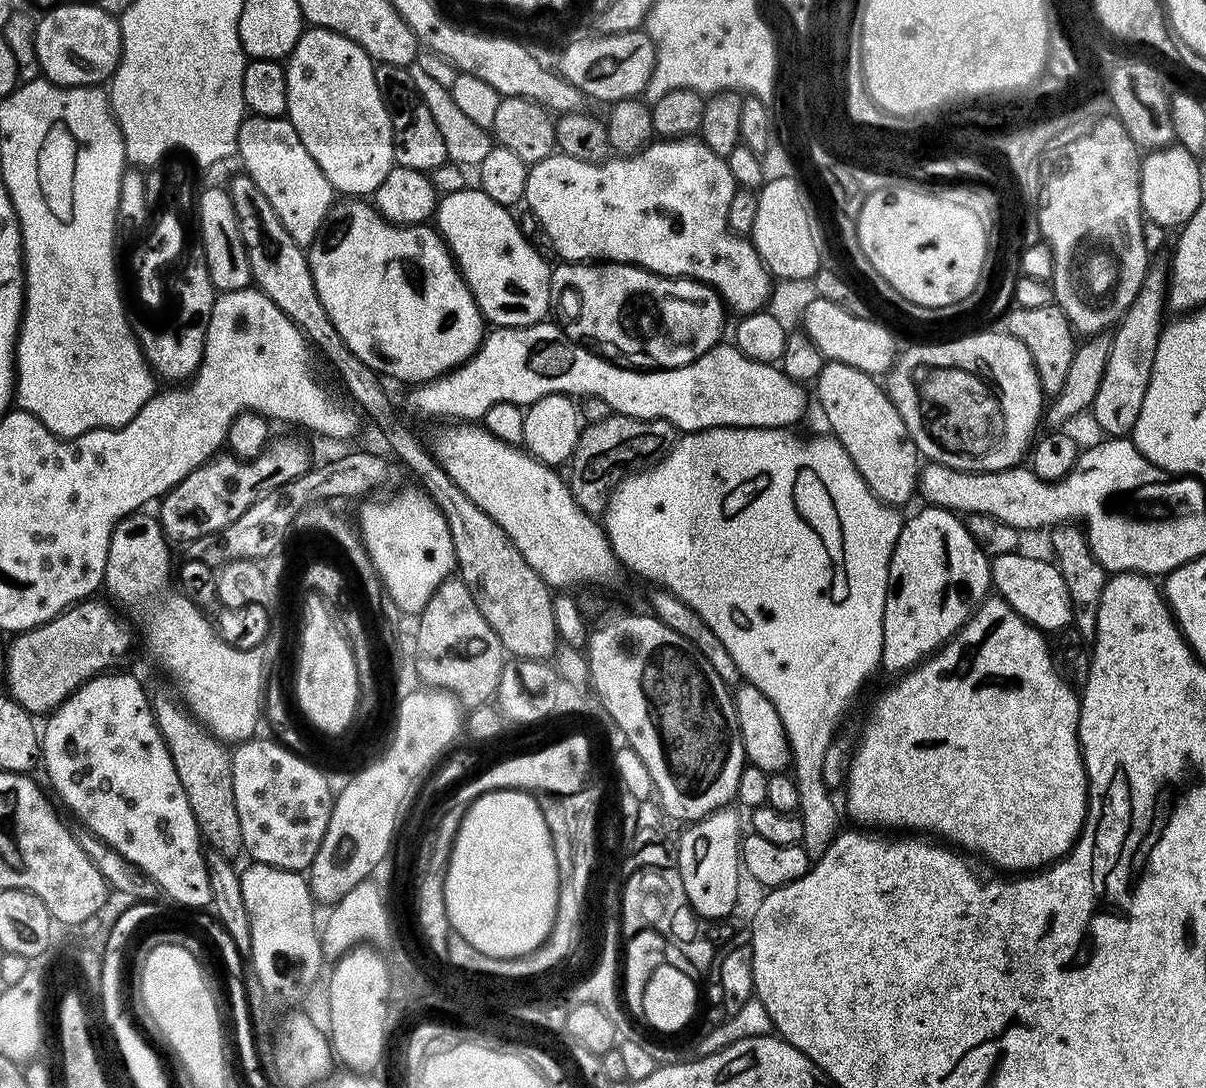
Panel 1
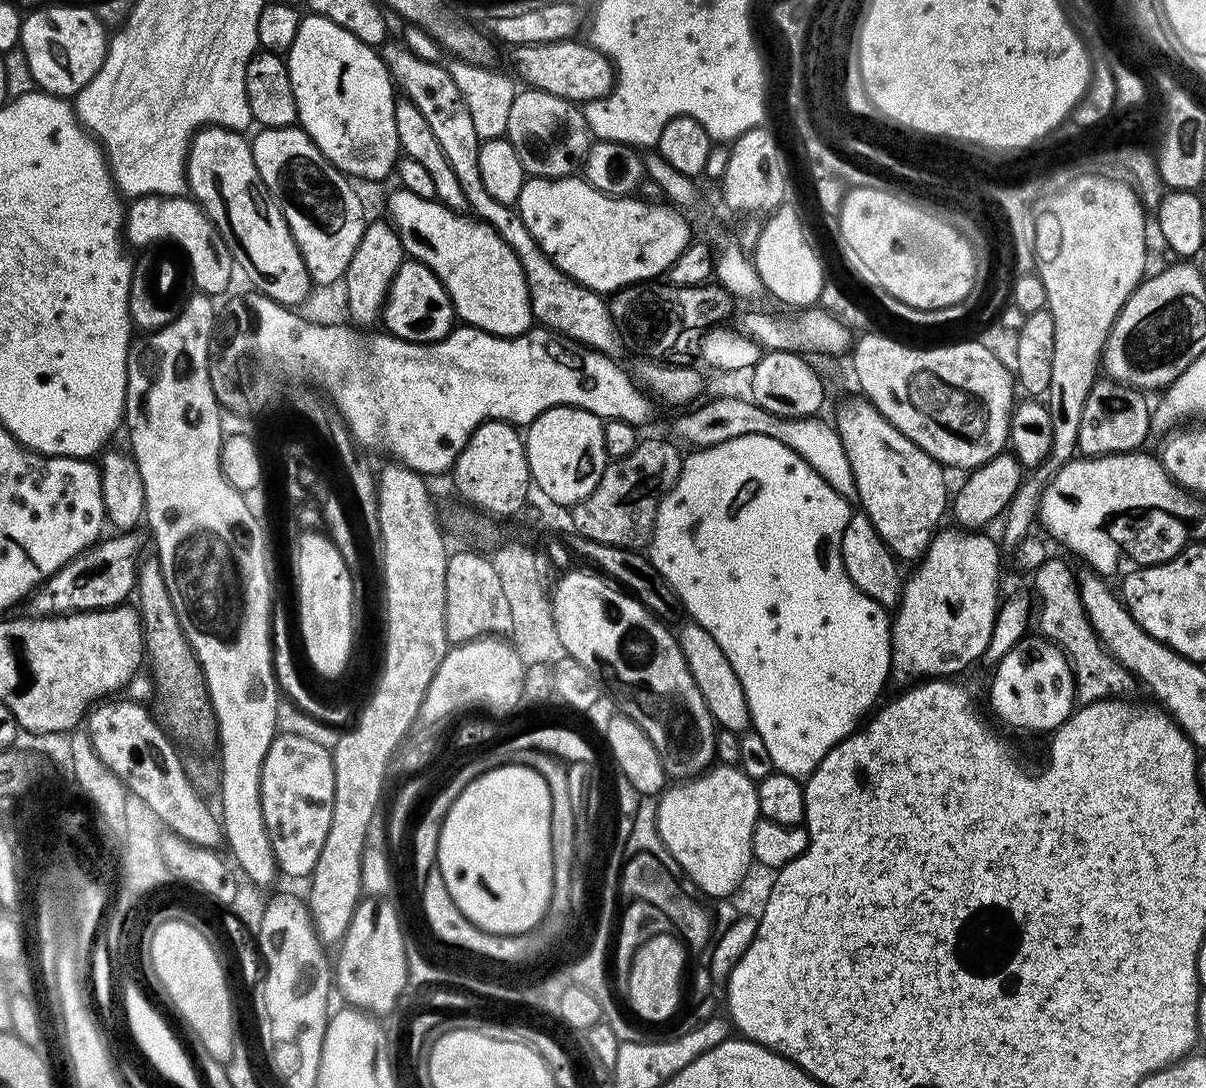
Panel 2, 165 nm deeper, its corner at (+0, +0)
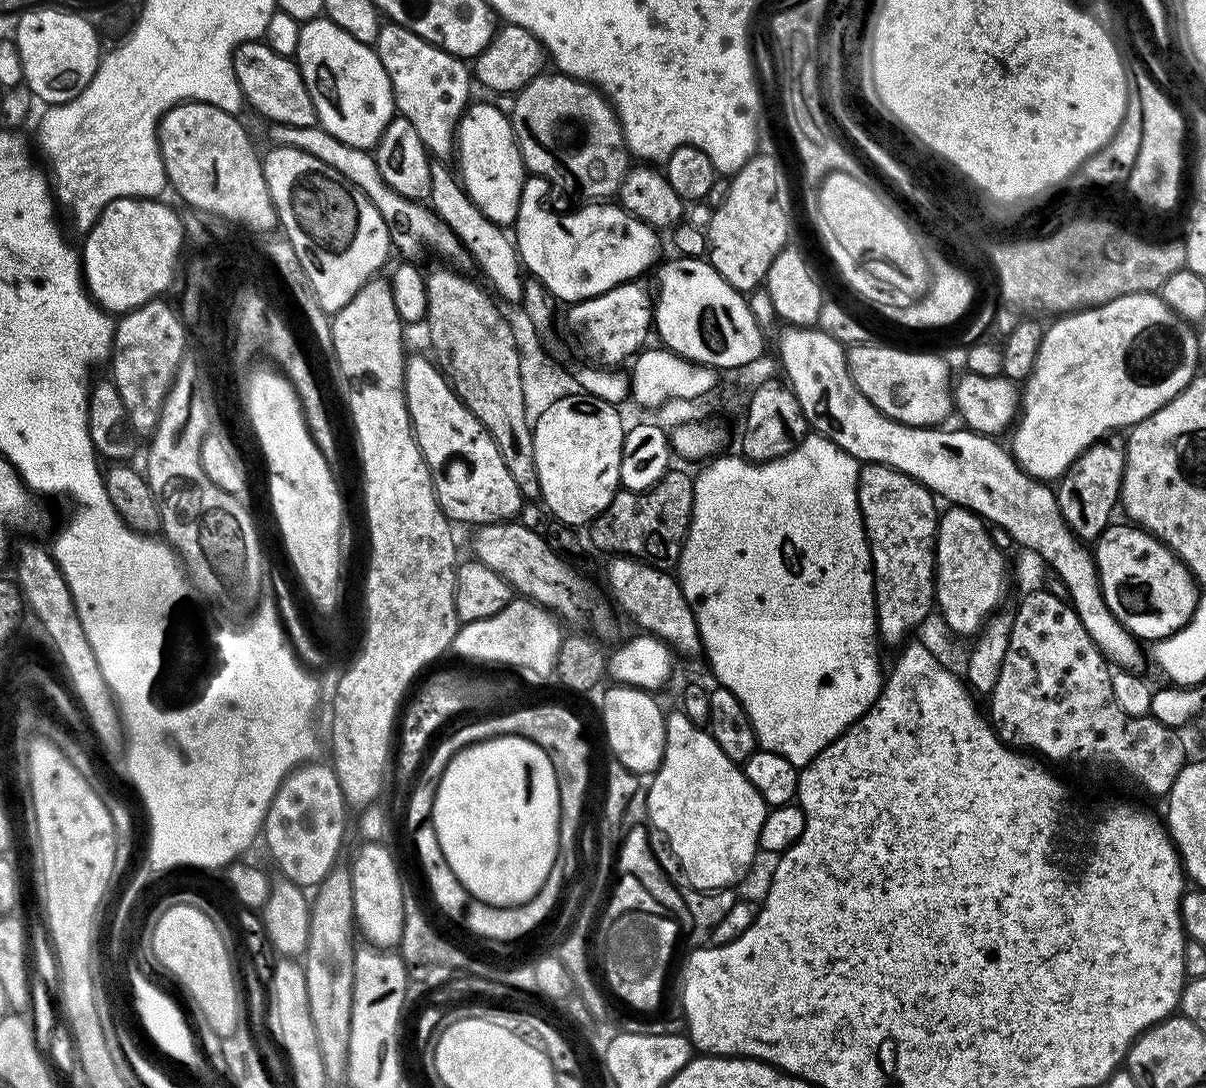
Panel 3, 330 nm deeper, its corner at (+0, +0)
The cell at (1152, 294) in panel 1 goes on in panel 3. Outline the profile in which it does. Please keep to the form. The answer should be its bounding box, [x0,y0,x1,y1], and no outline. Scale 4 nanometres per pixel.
[1055,442,1124,542]

